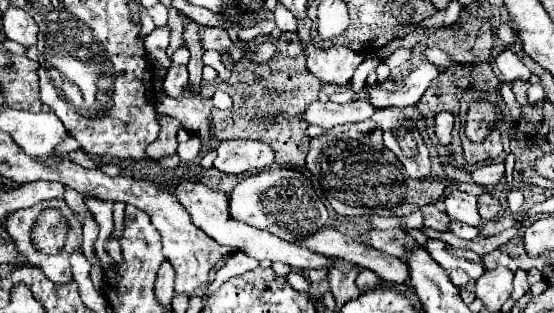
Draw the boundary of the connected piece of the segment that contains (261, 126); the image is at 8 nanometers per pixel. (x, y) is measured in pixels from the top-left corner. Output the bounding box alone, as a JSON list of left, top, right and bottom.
[210,33,322,167]

